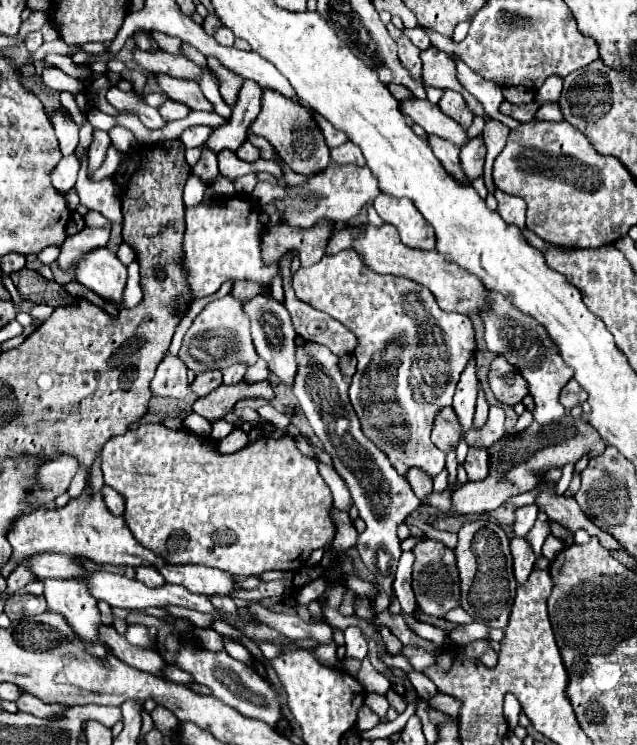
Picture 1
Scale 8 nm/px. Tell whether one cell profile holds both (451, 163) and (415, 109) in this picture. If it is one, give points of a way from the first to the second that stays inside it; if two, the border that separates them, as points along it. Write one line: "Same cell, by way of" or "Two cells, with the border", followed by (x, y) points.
Two cells, with the border (427, 134), (442, 137), (442, 139), (446, 139), (446, 141), (450, 141), (450, 143), (453, 143), (454, 145), (457, 145), (461, 148)

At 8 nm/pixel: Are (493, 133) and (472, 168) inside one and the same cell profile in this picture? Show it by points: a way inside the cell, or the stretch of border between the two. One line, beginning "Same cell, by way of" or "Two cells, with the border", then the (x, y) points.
Two cells, with the border (483, 142), (487, 149), (483, 175)

